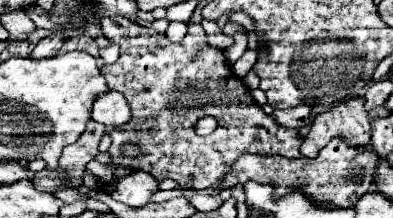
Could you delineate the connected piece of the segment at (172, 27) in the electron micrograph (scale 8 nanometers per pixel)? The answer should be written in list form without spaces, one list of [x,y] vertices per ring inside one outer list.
[[[170,22],[165,35],[172,42],[180,42],[187,32],[187,24]]]

